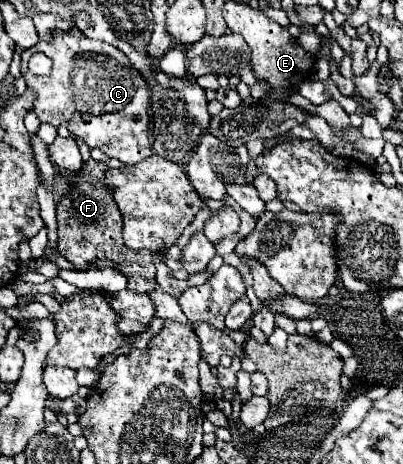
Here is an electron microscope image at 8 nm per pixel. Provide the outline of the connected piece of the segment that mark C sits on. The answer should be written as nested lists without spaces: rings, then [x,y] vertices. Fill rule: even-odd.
[[[79,29],[71,31],[53,31],[51,41],[39,41],[35,47],[21,53],[21,75],[27,81],[27,89],[35,91],[35,107],[33,111],[43,123],[51,123],[55,127],[63,125],[71,131],[71,135],[83,139],[89,147],[101,149],[107,157],[115,157],[125,165],[135,165],[147,157],[151,157],[151,143],[149,143],[149,87],[141,73],[129,63],[125,53],[117,51],[117,47],[87,39]],[[33,53],[45,53],[53,61],[51,75],[39,77],[27,69],[27,61]]]

